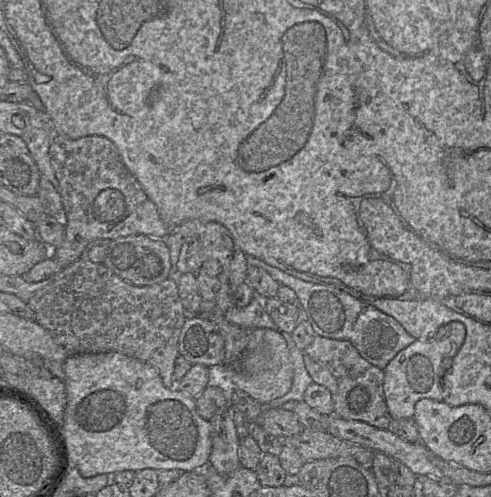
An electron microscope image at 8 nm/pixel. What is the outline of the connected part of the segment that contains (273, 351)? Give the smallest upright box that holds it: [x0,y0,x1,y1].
[231,328,294,406]

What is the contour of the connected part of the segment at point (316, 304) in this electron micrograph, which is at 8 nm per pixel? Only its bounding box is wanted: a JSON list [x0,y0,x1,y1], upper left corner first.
[246,255,416,370]

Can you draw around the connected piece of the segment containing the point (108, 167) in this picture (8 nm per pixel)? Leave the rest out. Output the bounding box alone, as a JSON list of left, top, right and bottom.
[49,134,170,268]

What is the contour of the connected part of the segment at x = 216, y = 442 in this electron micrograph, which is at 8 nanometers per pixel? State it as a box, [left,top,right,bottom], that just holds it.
[210,405,240,475]

